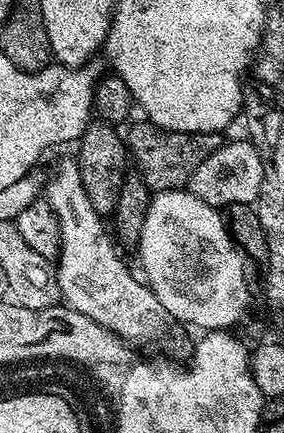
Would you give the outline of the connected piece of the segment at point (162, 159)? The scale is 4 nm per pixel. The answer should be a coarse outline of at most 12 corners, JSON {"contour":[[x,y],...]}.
{"contour":[[140,121],[126,131],[151,192],[183,188],[222,135],[168,132]]}

